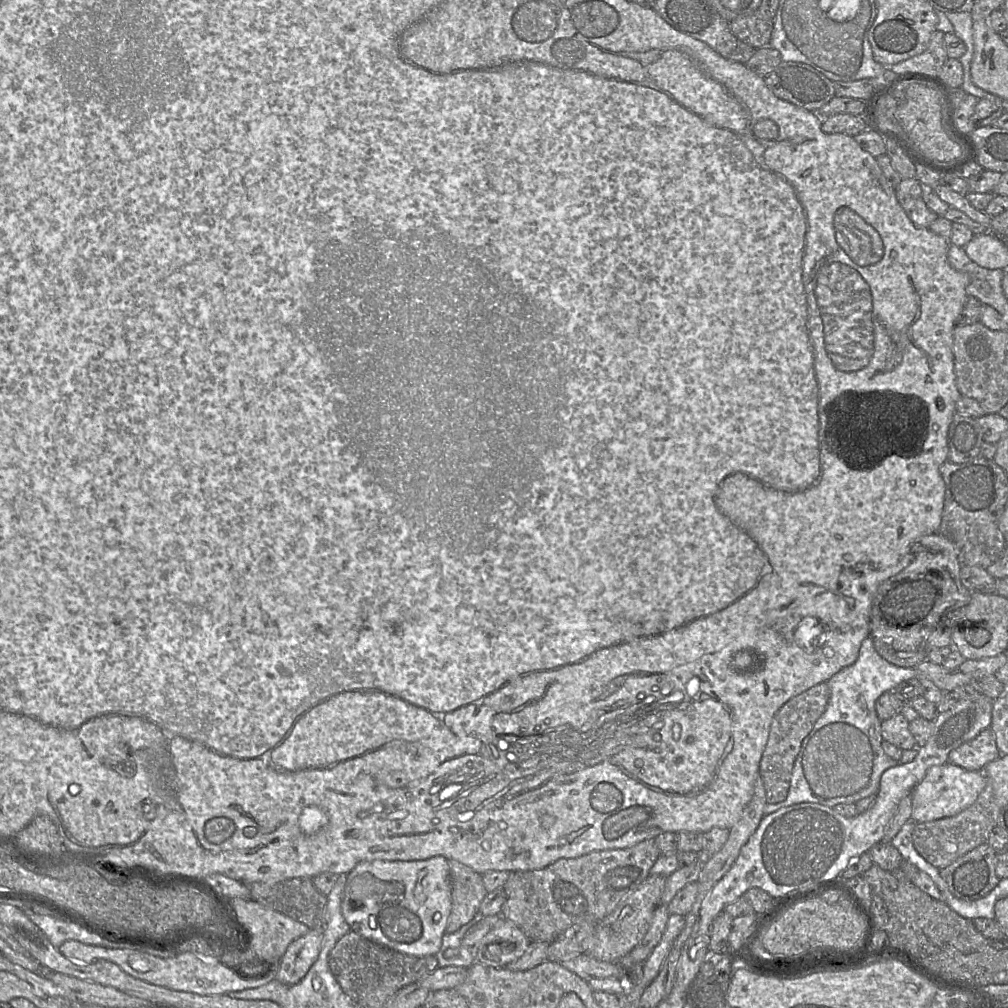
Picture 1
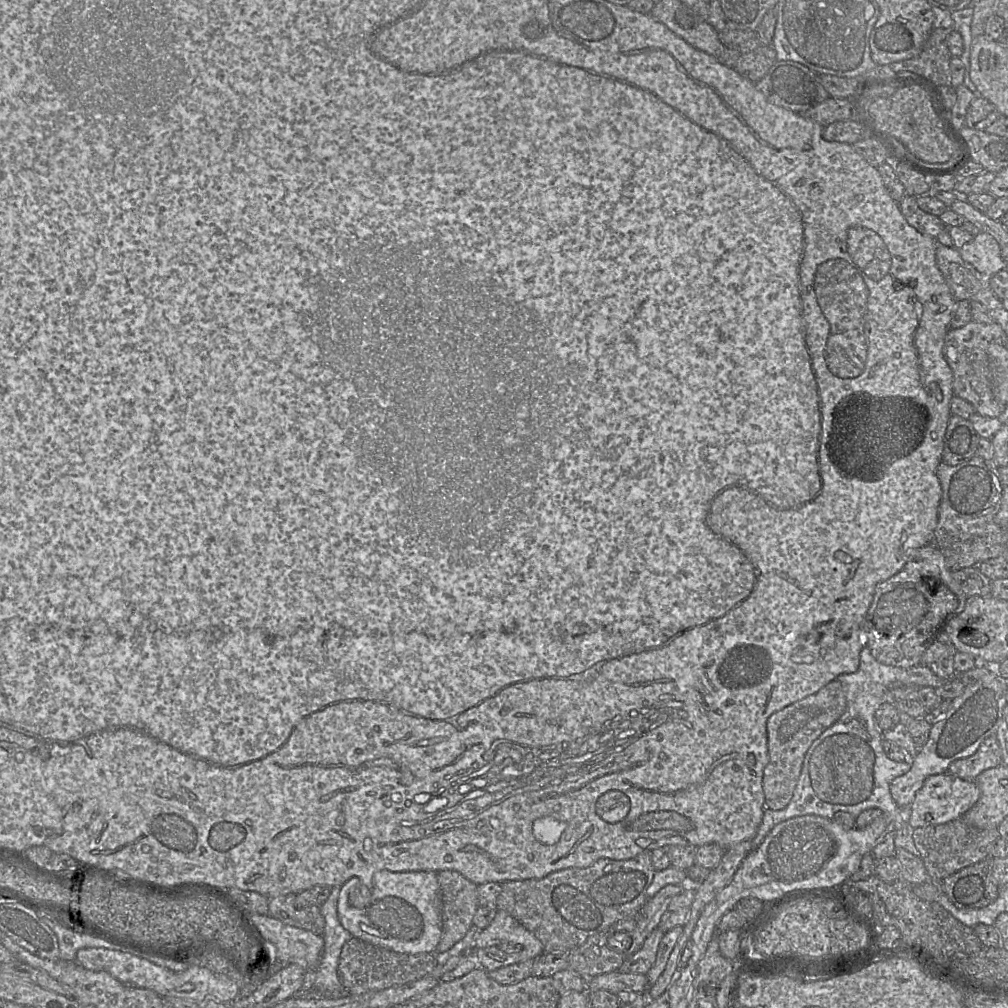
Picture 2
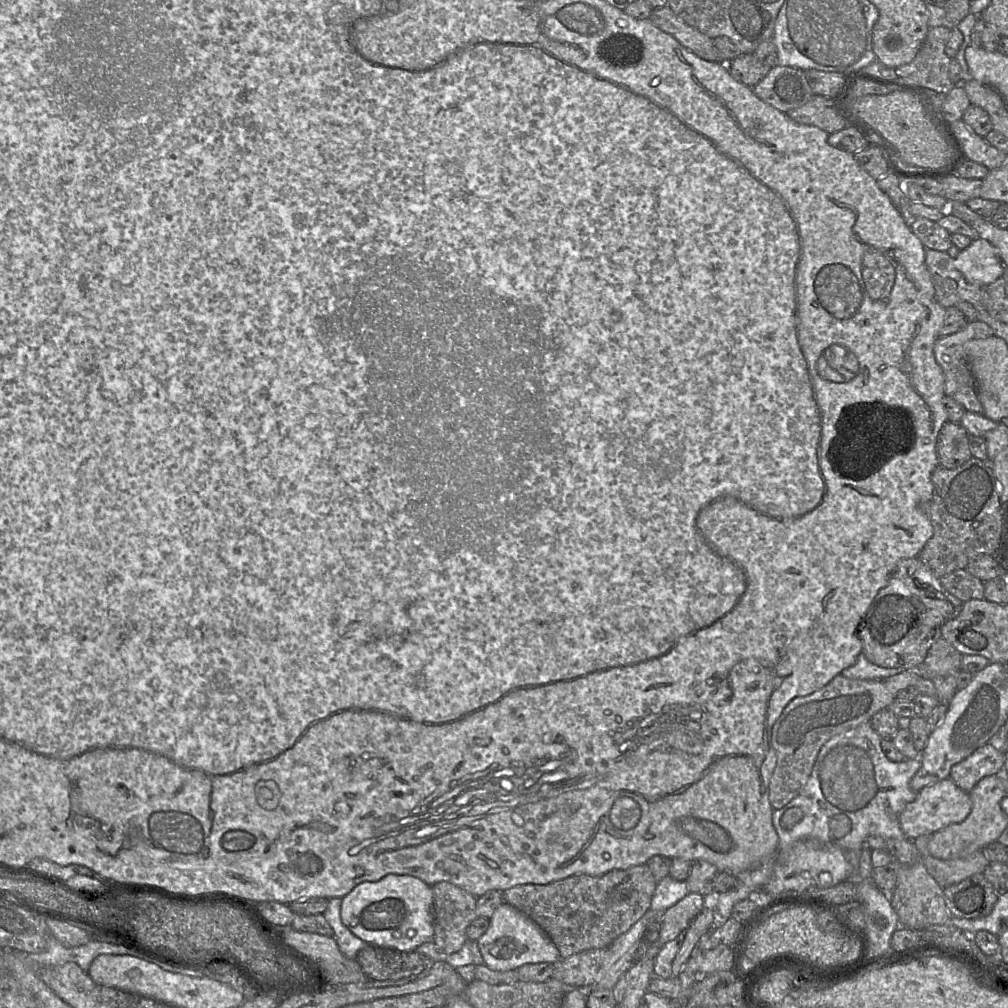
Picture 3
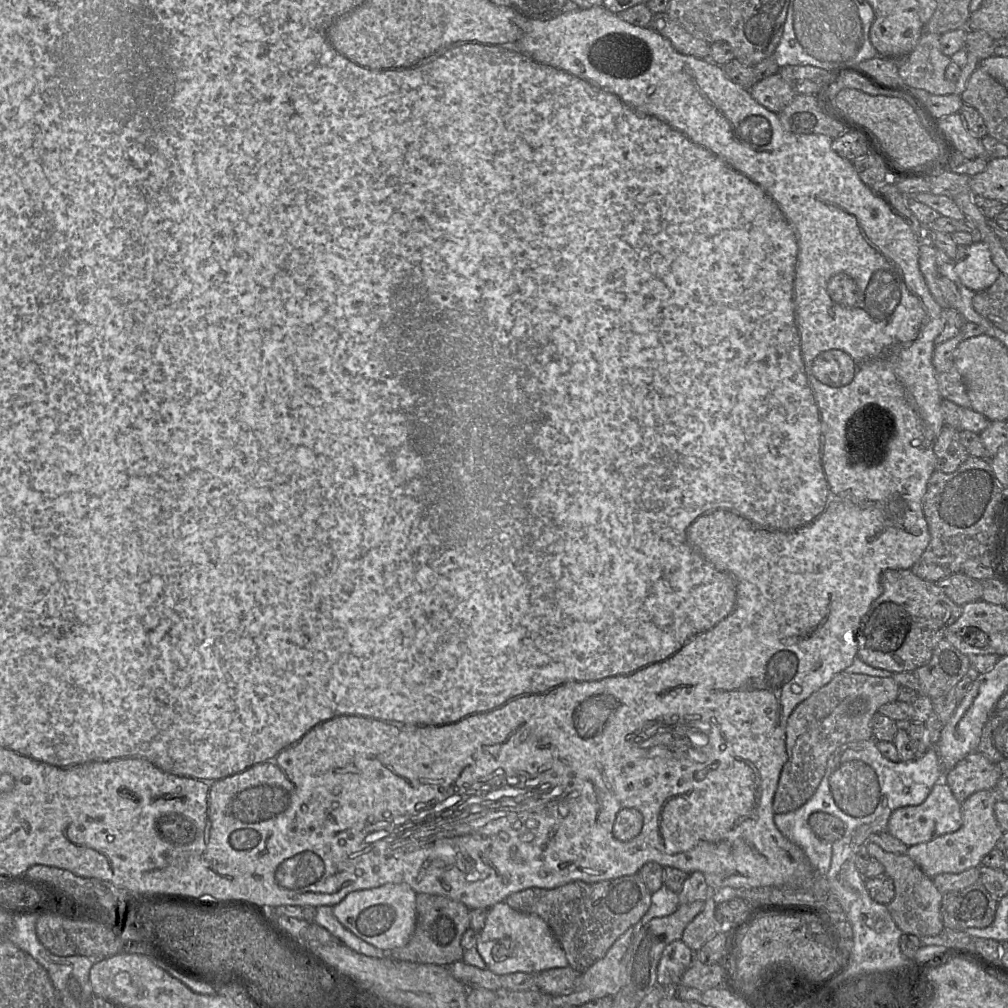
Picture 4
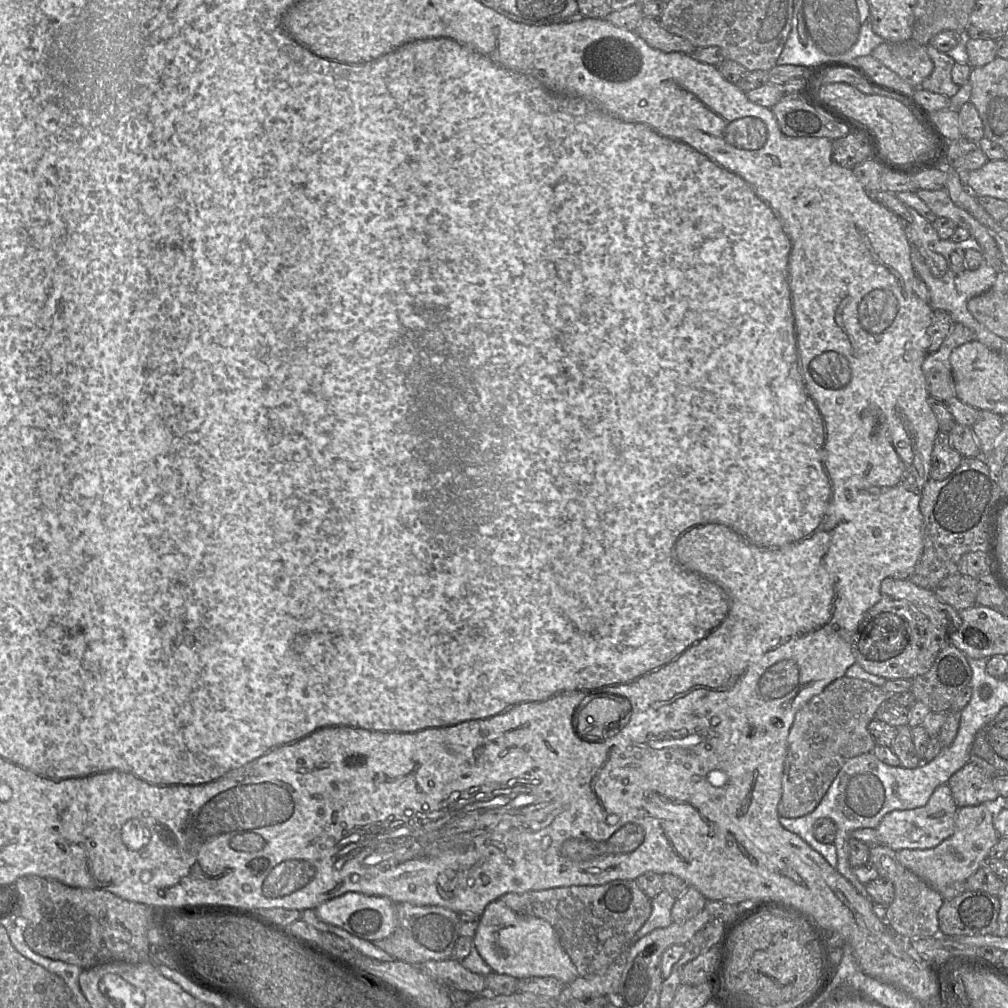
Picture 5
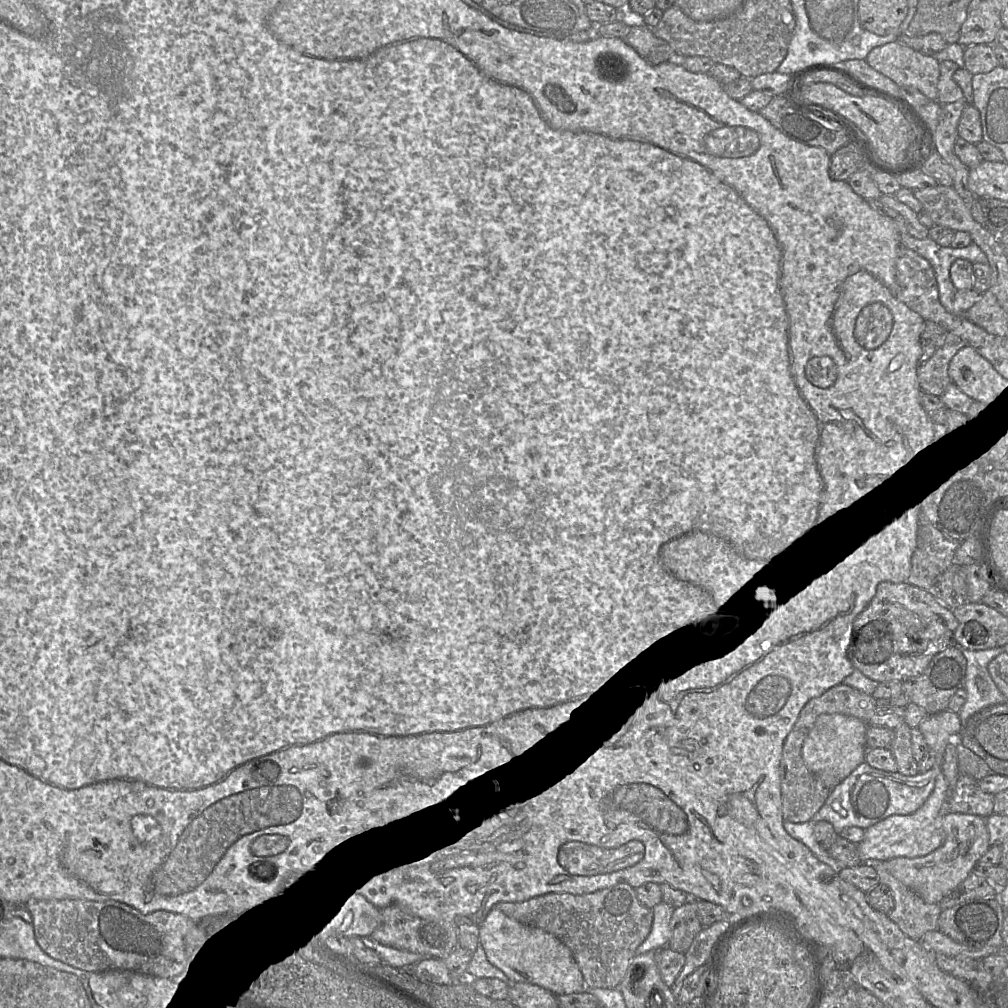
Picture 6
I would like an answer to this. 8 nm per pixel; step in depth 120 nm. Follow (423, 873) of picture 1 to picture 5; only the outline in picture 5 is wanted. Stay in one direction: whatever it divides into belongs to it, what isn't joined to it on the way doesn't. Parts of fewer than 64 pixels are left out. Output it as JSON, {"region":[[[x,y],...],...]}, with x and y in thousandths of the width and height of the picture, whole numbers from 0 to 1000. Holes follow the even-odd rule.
{"region":[[[344,885],[318,896],[313,901],[313,906],[322,916],[339,921],[353,930],[371,934],[384,931],[391,925],[394,918],[393,898],[383,890]]]}

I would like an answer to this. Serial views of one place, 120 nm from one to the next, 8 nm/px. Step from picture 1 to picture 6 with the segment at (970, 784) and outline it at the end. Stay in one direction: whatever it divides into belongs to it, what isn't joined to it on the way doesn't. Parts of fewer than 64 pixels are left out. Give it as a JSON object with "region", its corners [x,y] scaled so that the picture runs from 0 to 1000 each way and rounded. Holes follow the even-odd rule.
{"region":[[[936,767],[929,770],[928,781],[919,796],[907,807],[884,809],[858,823],[856,833],[850,837],[854,856],[862,853],[880,854],[889,850],[919,849],[933,840],[938,833],[935,810],[941,806],[941,780]]]}

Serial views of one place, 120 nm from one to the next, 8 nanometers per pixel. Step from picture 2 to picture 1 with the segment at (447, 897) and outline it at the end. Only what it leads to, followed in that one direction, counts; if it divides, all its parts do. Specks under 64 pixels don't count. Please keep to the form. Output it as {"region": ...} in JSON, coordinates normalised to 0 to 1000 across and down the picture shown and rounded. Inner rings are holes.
{"region":[[[452,853],[444,854],[448,900],[441,925],[450,926],[470,911],[483,885],[477,867]]]}

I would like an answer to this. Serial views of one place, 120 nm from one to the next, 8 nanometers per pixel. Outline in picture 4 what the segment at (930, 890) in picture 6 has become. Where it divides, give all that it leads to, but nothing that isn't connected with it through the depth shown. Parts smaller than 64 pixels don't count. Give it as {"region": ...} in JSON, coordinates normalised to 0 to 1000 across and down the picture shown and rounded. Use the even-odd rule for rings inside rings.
{"region":[[[988,783],[965,787],[953,799],[954,818],[949,824],[903,839],[899,848],[924,872],[935,866],[950,867],[959,862],[971,860],[975,850],[987,841],[996,826],[986,808],[986,799],[990,793]]]}

